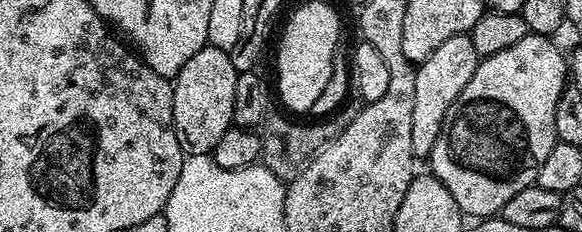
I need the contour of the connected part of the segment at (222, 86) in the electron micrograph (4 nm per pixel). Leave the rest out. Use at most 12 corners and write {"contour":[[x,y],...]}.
{"contour":[[199,49],[173,85],[173,128],[192,155],[234,126],[238,71],[228,50]]}

